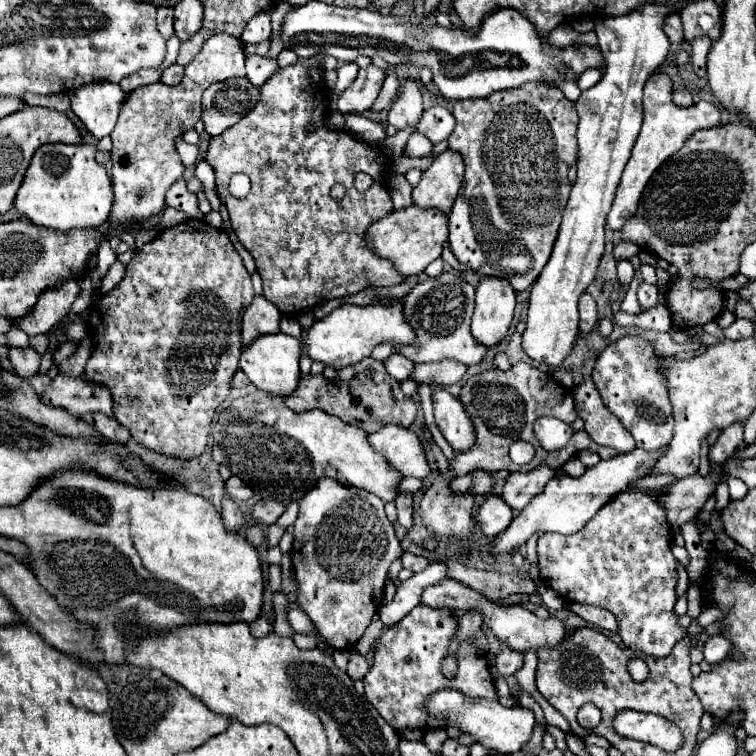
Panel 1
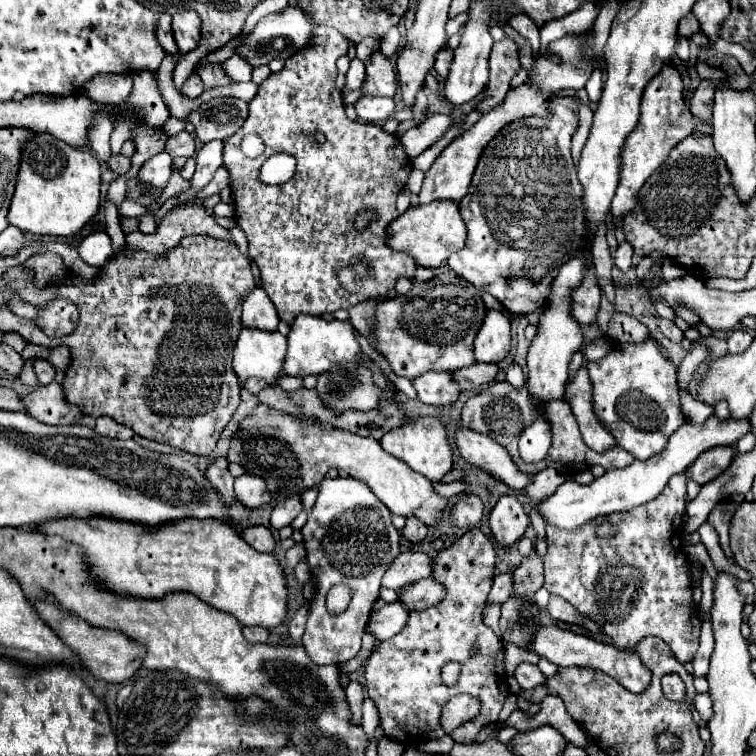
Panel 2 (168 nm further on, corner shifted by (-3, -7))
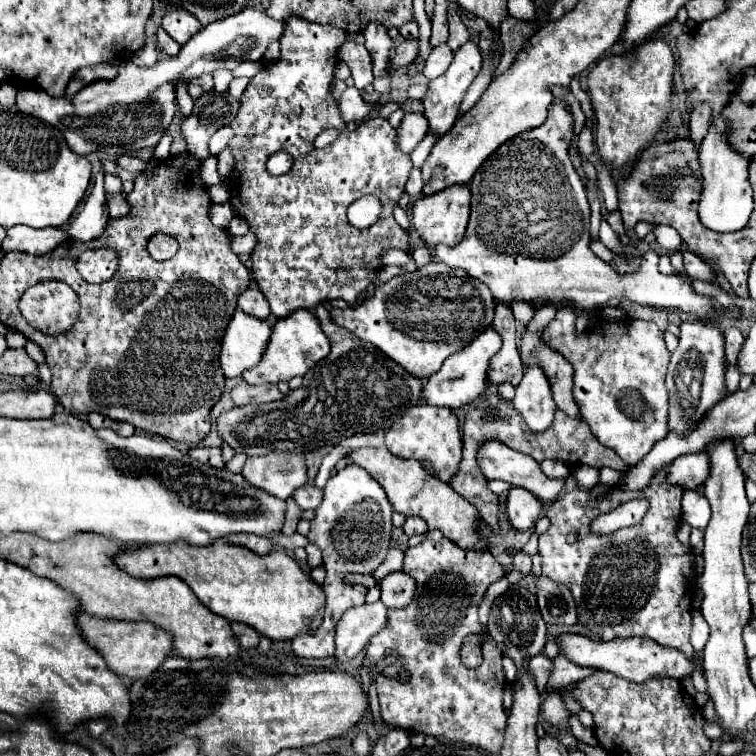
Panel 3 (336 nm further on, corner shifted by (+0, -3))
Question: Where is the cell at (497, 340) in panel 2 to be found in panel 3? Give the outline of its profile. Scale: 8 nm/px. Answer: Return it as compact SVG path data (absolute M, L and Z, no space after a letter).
M487 327L487 331L481 331L477 339L471 345L467 345L463 351L447 357L441 369L423 381L423 403L457 409L481 397L487 385L489 359L501 349L501 343L503 343L501 335L493 327Z

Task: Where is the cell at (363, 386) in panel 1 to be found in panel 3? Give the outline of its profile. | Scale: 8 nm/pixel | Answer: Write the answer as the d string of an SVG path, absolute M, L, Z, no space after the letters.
M239 383L233 387L231 397L235 405L251 405L251 403L269 403L277 399L285 399L285 395L277 389L275 383L263 383L263 385L249 385L249 383Z

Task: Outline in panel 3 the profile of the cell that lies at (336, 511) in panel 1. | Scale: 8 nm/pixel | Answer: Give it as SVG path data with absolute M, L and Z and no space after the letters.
M347 465L329 477L323 487L323 501L315 509L315 517L311 519L311 531L307 535L309 543L317 545L323 553L323 567L327 571L323 593L325 593L325 615L317 629L299 633L293 639L293 653L303 659L325 659L335 653L335 625L341 615L365 603L367 587L355 585L349 587L343 583L347 573L373 575L375 569L383 563L383 557L389 551L391 541L391 505L387 501L385 491L379 483L359 465Z

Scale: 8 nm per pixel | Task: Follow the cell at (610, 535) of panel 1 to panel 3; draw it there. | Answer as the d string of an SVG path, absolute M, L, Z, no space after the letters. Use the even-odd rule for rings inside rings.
M659 471L653 483L639 493L639 497L649 501L649 509L641 523L619 529L611 535L591 535L591 519L611 511L611 507L617 507L619 495L625 493L613 491L607 499L597 501L591 499L587 491L575 489L557 497L545 509L545 515L551 519L551 527L539 537L543 577L549 577L571 591L577 603L579 621L603 641L643 635L663 647L671 647L693 657L695 651L689 643L689 611L697 577L691 547L681 545L675 537L681 521L683 487L669 485L665 473ZM569 535L575 535L575 543L567 543Z

